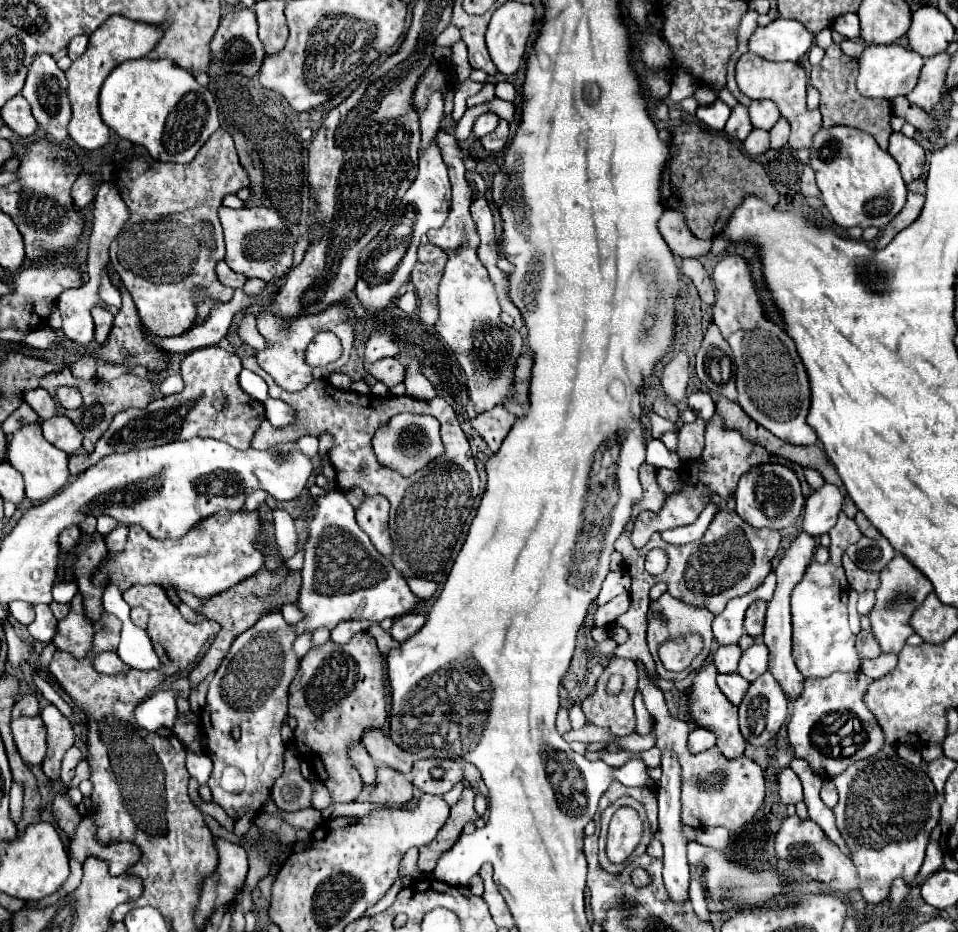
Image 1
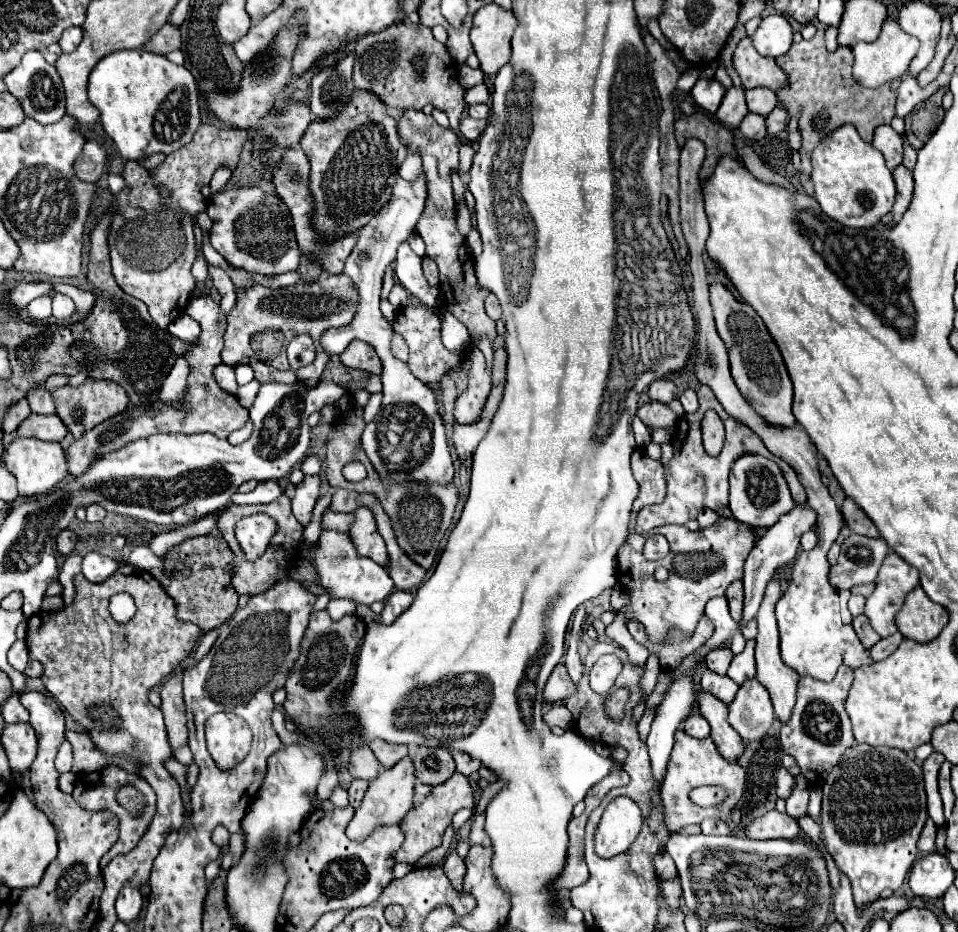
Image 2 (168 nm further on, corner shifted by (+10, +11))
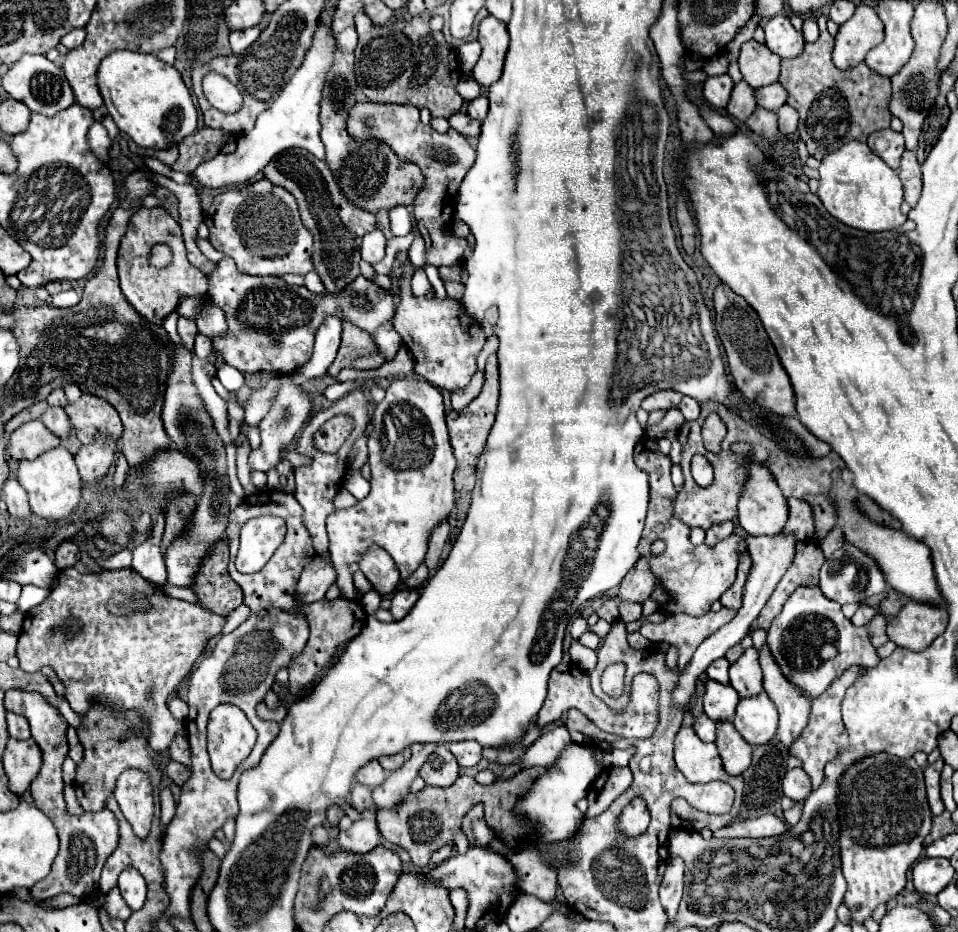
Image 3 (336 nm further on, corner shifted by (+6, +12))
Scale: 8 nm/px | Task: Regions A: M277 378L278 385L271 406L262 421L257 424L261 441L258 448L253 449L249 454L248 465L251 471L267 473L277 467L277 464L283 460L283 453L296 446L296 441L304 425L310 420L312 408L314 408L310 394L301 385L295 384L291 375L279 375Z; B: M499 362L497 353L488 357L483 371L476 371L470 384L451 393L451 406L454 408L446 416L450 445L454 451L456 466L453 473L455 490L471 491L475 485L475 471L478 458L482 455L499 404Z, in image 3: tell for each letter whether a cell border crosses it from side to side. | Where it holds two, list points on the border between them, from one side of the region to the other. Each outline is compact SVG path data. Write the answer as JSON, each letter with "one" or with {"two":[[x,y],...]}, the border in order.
{"A":"one","B":{"two":[[484,370],[484,381],[479,394],[460,411],[454,411]]}}

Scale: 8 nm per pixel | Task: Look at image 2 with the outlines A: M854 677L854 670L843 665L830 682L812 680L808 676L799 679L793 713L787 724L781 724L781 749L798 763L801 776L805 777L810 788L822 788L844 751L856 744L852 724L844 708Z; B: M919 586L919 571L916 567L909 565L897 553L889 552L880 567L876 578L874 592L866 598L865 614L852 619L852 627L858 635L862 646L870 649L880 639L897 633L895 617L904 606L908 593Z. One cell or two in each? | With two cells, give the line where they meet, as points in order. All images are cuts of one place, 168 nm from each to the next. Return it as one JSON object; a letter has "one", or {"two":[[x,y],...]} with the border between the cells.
{"A":"one","B":{"two":[[865,614],[871,626],[883,637]]}}

